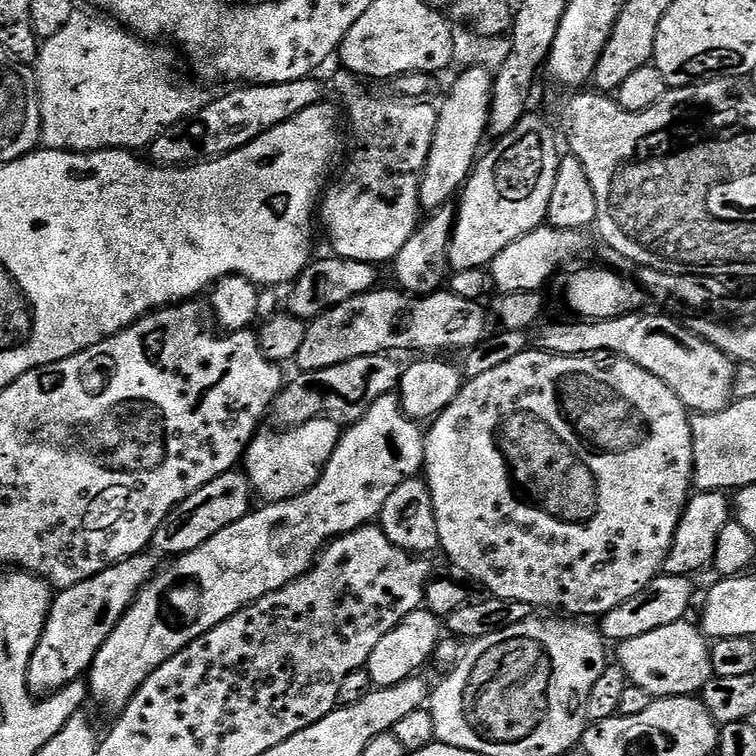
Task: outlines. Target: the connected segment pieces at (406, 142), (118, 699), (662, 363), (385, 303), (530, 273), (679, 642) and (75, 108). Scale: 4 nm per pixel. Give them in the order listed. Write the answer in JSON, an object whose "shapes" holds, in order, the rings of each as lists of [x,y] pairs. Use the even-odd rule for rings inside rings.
{"shapes":[[[[340,70],[337,72],[338,74],[336,77],[333,78],[332,84],[334,87],[336,87],[337,94],[340,95],[342,99],[344,99],[345,106],[348,107],[348,120],[350,123],[352,123],[352,136],[354,139],[356,139],[356,149],[353,150],[352,157],[349,158],[348,165],[345,166],[344,173],[342,173],[340,176],[340,181],[338,181],[337,184],[334,185],[333,188],[330,189],[329,192],[325,194],[325,196],[323,193],[322,203],[319,205],[319,208],[318,208],[318,216],[319,216],[319,219],[320,219],[320,216],[322,219],[324,219],[324,228],[326,231],[328,231],[329,242],[332,243],[331,251],[335,253],[335,255],[341,256],[342,258],[346,258],[347,260],[357,260],[358,262],[366,262],[367,264],[375,264],[377,266],[383,266],[384,263],[385,263],[384,265],[387,265],[389,262],[396,259],[398,250],[402,250],[402,246],[406,246],[406,242],[410,242],[410,238],[412,237],[412,235],[414,235],[414,233],[416,233],[416,229],[418,225],[421,223],[422,209],[420,206],[420,178],[424,174],[424,167],[426,166],[426,162],[428,161],[428,155],[430,154],[430,146],[432,145],[432,139],[434,138],[434,130],[436,129],[437,109],[435,107],[431,108],[431,106],[428,104],[424,104],[428,102],[421,102],[419,99],[416,99],[416,98],[395,98],[396,100],[387,100],[387,98],[384,96],[371,96],[371,94],[368,93],[367,90],[364,89],[362,85],[360,85],[363,83],[361,83],[361,81],[357,78],[355,74],[353,74],[353,72],[346,72],[343,70]]],[[[395,395],[378,398],[360,421],[343,429],[334,454],[313,488],[308,488],[301,496],[273,504],[265,503],[260,506],[264,508],[249,511],[238,522],[218,530],[218,534],[202,542],[202,546],[175,557],[165,572],[164,569],[157,571],[136,595],[136,600],[128,607],[118,626],[114,626],[110,638],[102,642],[94,662],[89,666],[86,683],[91,699],[109,708],[112,714],[123,712],[142,682],[146,682],[158,666],[174,658],[174,654],[190,646],[190,642],[202,634],[214,630],[214,626],[226,622],[226,618],[258,602],[258,598],[266,598],[266,594],[274,594],[274,590],[282,590],[282,586],[304,576],[315,564],[316,557],[338,537],[369,527],[379,517],[382,506],[386,506],[386,498],[398,490],[401,482],[421,475],[425,435],[425,429],[400,409],[400,401]]],[[[625,314],[609,320],[571,318],[557,324],[545,323],[535,333],[534,344],[539,351],[552,356],[621,356],[642,366],[642,370],[654,374],[654,378],[666,382],[684,407],[696,414],[728,407],[732,400],[733,361],[710,342],[689,332],[683,323],[675,324],[668,316],[636,315],[640,314]]],[[[382,288],[350,298],[350,302],[342,302],[321,314],[317,320],[311,321],[302,347],[298,349],[294,361],[295,367],[298,366],[300,372],[313,372],[333,368],[342,362],[350,362],[354,358],[363,356],[397,354],[396,352],[448,354],[451,348],[469,350],[483,343],[489,335],[488,316],[484,313],[484,304],[479,300],[467,300],[451,290],[431,292],[428,296],[410,296],[403,290],[391,292],[388,288]]],[[[541,226],[530,230],[522,238],[510,242],[502,254],[492,259],[490,265],[491,287],[497,293],[540,292],[543,284],[559,270],[564,260],[580,256],[588,248],[589,233],[575,228],[550,228]]],[[[682,619],[670,626],[661,626],[658,630],[650,630],[650,634],[642,634],[638,638],[619,641],[618,666],[624,671],[627,683],[646,690],[654,698],[696,696],[703,693],[706,682],[713,677],[710,644],[695,623],[688,623],[687,619]]],[[[77,10],[54,38],[43,41],[40,46],[34,71],[36,85],[40,87],[40,139],[44,148],[66,152],[97,152],[103,148],[147,149],[167,128],[187,121],[208,103],[209,93],[204,93],[198,85],[176,81],[176,72],[158,49],[160,47],[153,47],[119,22],[109,22],[103,15],[88,12]]]]}

